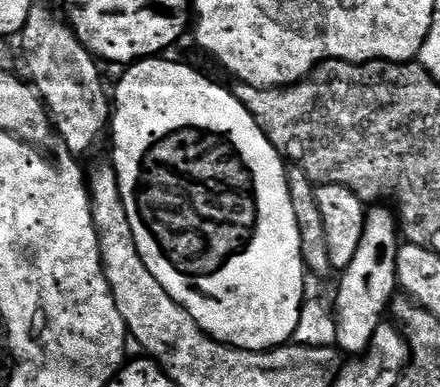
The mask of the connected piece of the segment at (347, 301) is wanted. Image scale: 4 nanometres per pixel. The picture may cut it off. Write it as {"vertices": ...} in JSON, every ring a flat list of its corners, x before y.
{"vertices":[[373,205,365,212,365,224,363,225,363,237,359,237,359,249,355,249,355,257,351,257,351,265,347,265,341,272,341,280,337,283,337,300,332,300,331,306,333,308,333,314,337,316,337,342,336,346,340,348,342,352,346,351,346,356,356,357,362,354,368,349,370,343,373,341,373,334,375,329,386,318,387,312,390,310,391,304,398,294,399,284,397,281,397,254,399,249,403,246,403,236,399,230,399,220,397,218,397,212,392,206,389,205]]}

